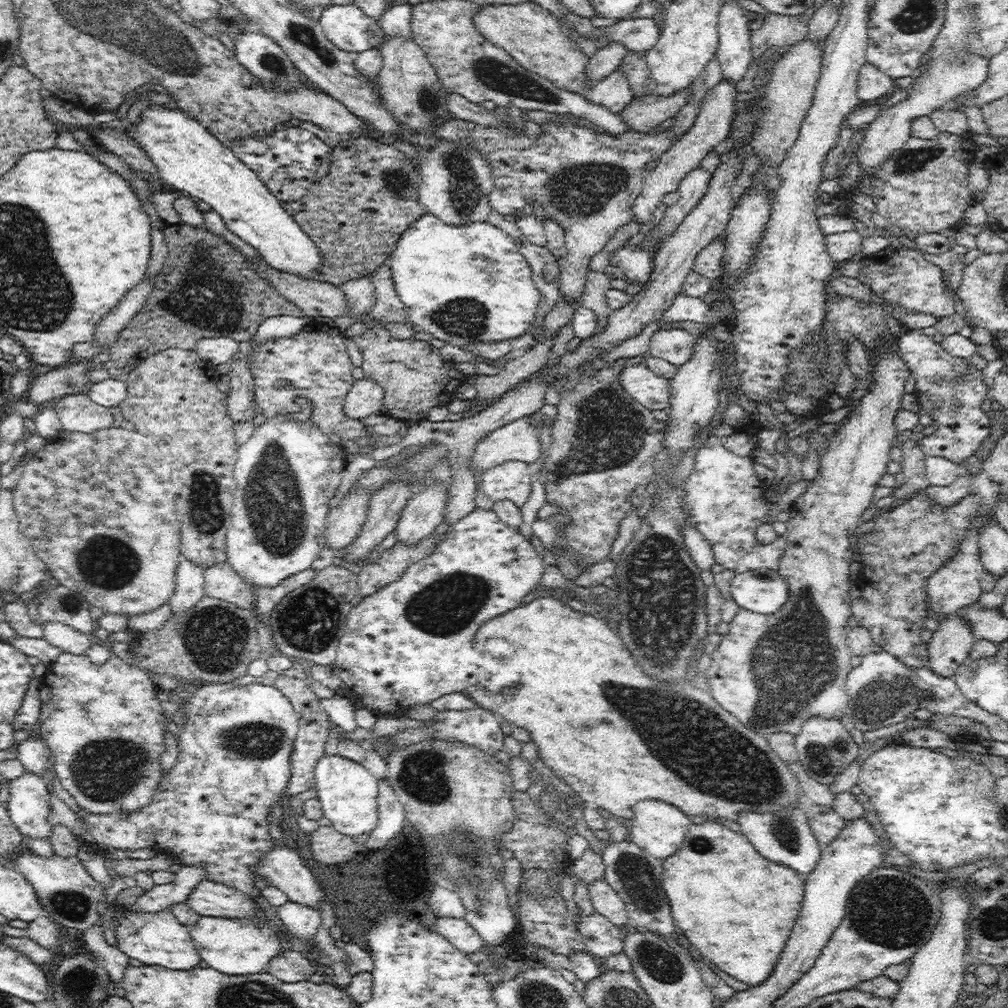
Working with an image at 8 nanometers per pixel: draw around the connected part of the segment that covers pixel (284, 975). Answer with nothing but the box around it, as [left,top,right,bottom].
[266,948,317,982]

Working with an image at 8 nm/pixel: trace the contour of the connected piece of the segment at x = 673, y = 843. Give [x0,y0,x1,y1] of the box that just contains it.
[628,799,692,860]

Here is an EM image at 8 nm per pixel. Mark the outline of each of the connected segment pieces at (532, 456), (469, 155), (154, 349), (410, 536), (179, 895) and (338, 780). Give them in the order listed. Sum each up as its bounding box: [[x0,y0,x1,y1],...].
[[469,401,558,471],[416,139,494,226],[106,223,304,382],[395,483,448,546],[132,865,206,912],[314,754,378,837]]

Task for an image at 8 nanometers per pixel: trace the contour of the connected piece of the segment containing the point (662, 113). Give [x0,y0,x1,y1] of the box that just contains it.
[620,87,692,133]

